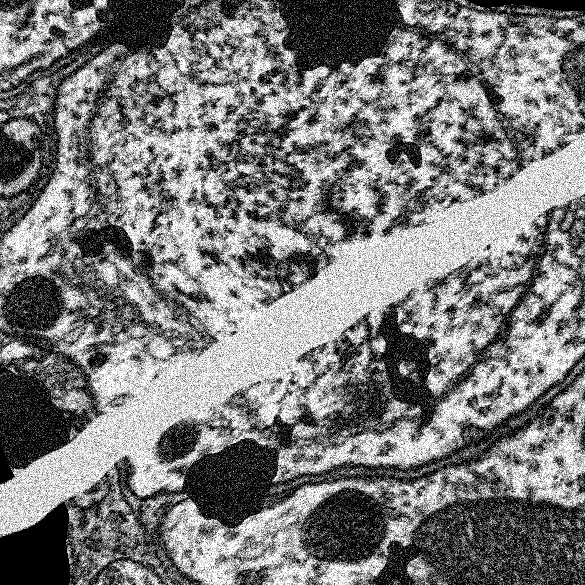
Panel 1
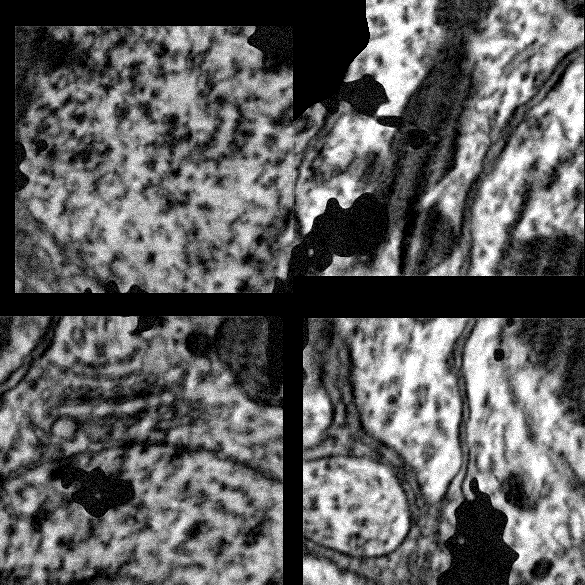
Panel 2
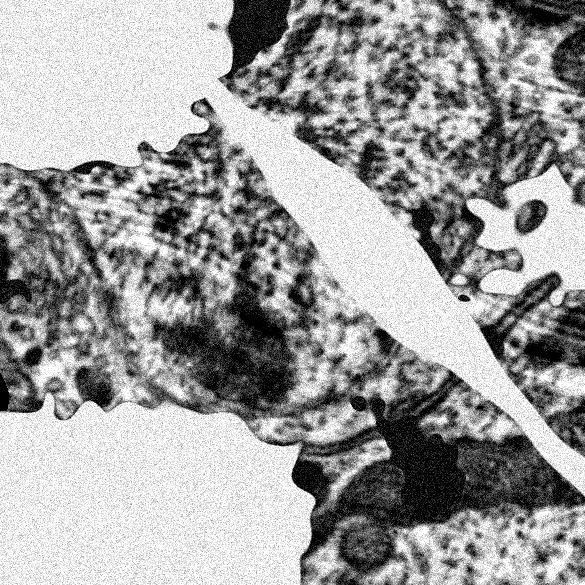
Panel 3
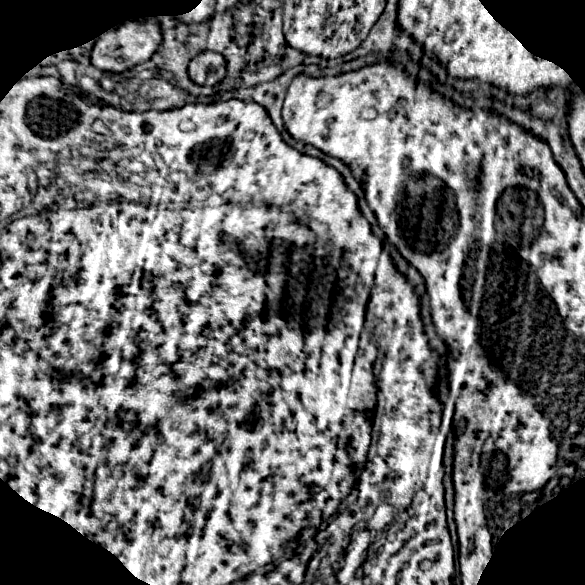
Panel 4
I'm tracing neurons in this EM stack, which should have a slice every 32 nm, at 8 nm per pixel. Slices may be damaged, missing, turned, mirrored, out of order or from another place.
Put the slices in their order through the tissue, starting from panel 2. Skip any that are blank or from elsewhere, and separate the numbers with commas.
2, 3, 4, 1

